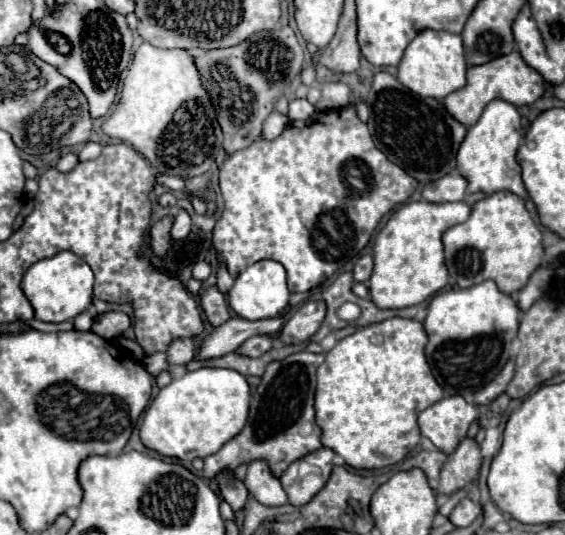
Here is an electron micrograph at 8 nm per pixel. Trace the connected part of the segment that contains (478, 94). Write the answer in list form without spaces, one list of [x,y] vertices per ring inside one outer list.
[[[513,50],[511,54],[499,56],[497,60],[491,60],[487,64],[471,66],[471,72],[467,74],[467,84],[461,90],[451,92],[445,98],[445,108],[461,124],[473,126],[479,120],[485,104],[489,104],[495,98],[501,98],[515,106],[525,106],[525,104],[533,104],[535,100],[539,100],[543,96],[543,92],[545,92],[543,76],[537,70],[533,70],[529,64],[525,64],[521,54],[517,50]]]

